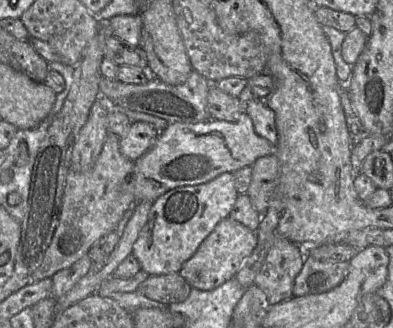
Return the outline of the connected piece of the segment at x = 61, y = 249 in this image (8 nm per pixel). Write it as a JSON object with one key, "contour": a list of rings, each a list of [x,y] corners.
{"contour":[[[108,134],[101,153],[86,171],[70,170],[66,177],[58,226],[31,282],[52,278],[85,256],[96,242],[116,230],[125,212],[136,203],[134,162],[120,151],[120,138]]]}

